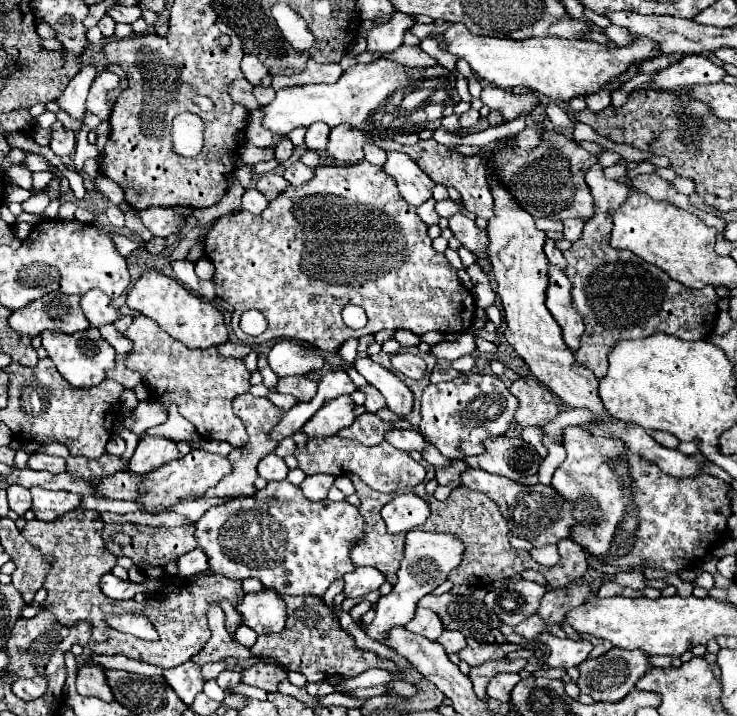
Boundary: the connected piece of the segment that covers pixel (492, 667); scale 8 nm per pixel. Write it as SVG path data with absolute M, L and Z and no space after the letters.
M502 658L502 660L488 660L476 668L470 670L470 680L474 684L474 694L480 698L480 700L488 700L488 694L486 694L486 686L488 682L500 674L500 672L520 672L528 662L522 660L522 658L516 658L516 660L508 660L508 658Z

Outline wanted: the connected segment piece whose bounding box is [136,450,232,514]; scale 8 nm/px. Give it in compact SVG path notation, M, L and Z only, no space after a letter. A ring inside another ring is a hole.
M190 450L186 456L182 456L178 460L172 460L168 464L164 464L164 466L156 468L154 472L144 474L140 484L138 484L136 502L148 514L162 514L162 512L168 512L170 506L174 506L174 504L178 504L182 500L202 498L208 488L216 486L230 472L232 472L232 464L228 462L228 458L224 458L220 454L206 452L206 450Z

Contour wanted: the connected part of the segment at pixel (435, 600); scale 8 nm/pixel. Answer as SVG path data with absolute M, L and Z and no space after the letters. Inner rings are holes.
M428 594L418 604L438 614L446 630L460 630L464 636L474 636L476 640L488 644L504 642L504 634L498 632L498 616L494 616L494 612L490 612L484 602L474 600L470 594Z

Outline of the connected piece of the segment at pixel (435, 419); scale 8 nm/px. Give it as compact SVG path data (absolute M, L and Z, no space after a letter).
M460 374L450 382L438 382L426 386L422 394L422 422L420 432L450 460L464 460L466 456L474 456L482 452L482 442L492 436L502 436L510 420L514 416L514 408L518 408L518 400L510 394L506 384L498 376L484 376L484 374Z

